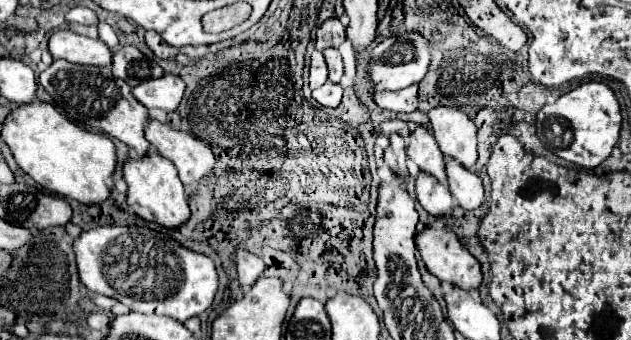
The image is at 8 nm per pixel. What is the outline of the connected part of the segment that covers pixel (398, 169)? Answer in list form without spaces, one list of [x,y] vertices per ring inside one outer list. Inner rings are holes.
[[[393,133],[389,139],[391,139],[391,145],[389,145],[389,149],[385,151],[385,163],[389,165],[389,169],[391,169],[397,177],[409,179],[405,143],[403,143],[403,139],[401,139],[397,133]]]

